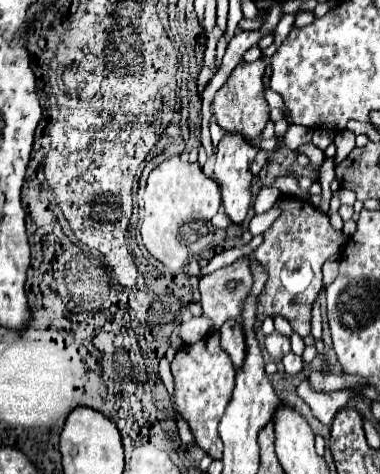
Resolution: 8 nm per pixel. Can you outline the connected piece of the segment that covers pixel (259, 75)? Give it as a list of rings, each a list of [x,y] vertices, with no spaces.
[[[239,63],[239,67],[233,69],[225,85],[217,91],[213,99],[213,115],[217,117],[217,123],[223,131],[239,131],[245,135],[247,141],[253,141],[261,135],[269,121],[269,105],[263,97],[263,73],[265,65]]]

